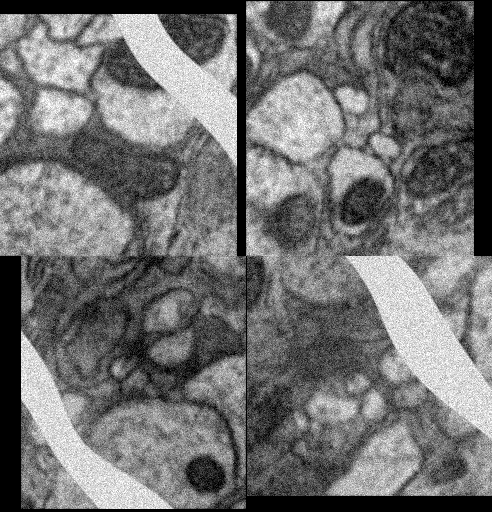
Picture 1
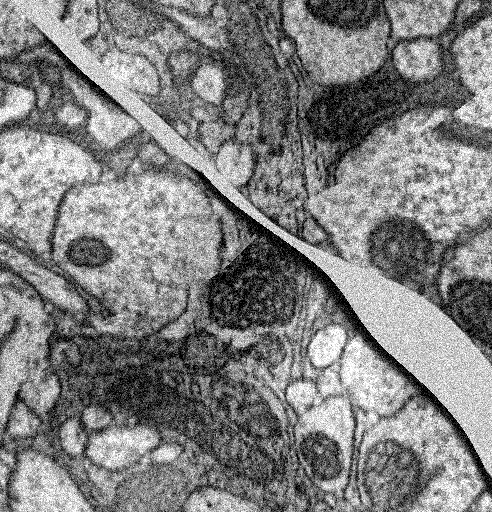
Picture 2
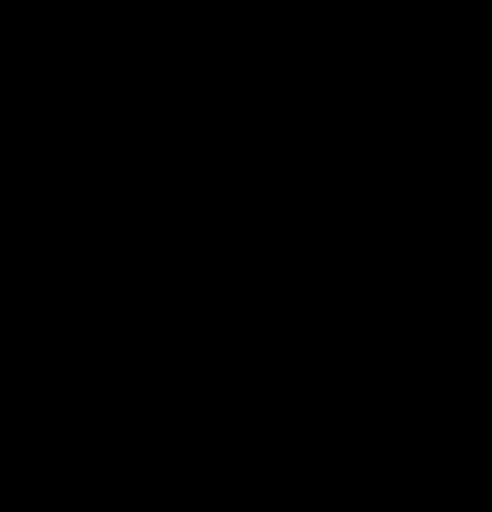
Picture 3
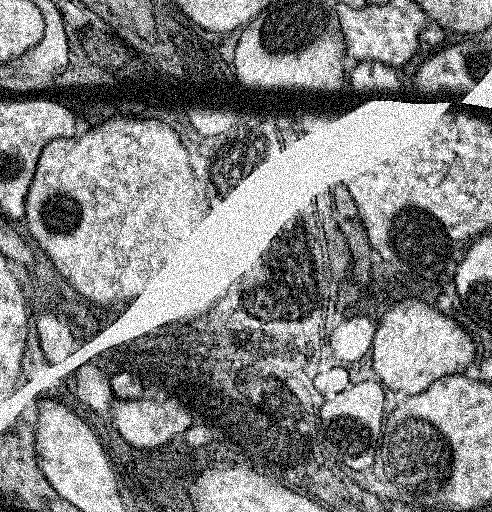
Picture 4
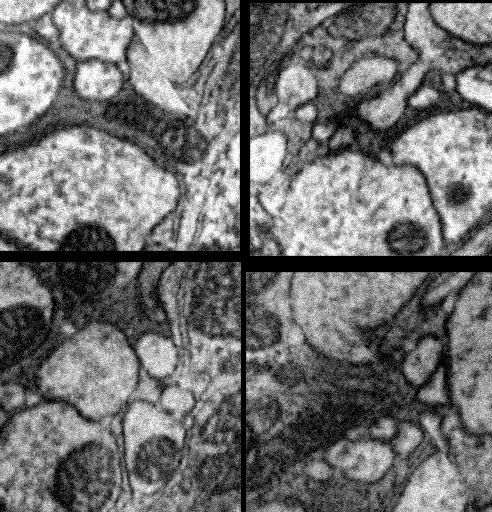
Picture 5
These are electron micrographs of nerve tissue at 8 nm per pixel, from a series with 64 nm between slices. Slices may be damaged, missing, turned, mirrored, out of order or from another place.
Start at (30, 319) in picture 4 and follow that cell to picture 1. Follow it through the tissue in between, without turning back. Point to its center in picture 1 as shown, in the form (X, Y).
(412, 397)

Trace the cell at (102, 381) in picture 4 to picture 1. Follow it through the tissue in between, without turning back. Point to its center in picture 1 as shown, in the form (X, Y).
(374, 404)

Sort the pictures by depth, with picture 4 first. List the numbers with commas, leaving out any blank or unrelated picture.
4, 5, 2, 1

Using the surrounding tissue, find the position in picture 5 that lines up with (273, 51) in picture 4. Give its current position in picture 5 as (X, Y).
(180, 18)

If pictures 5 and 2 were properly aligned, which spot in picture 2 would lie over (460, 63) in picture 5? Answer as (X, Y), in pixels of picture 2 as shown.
(31, 79)

